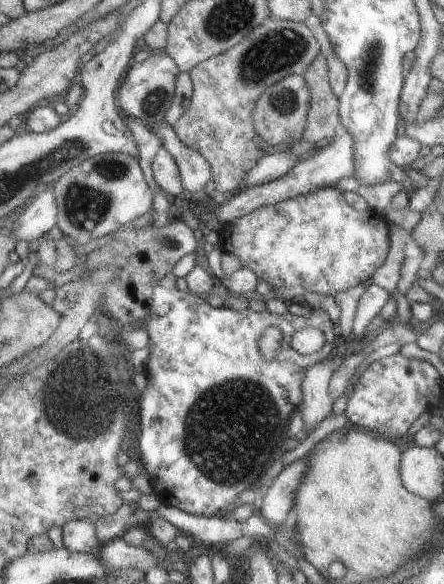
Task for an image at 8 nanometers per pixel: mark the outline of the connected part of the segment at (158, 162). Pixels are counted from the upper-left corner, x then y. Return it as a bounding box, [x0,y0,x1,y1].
[151,147,185,199]

